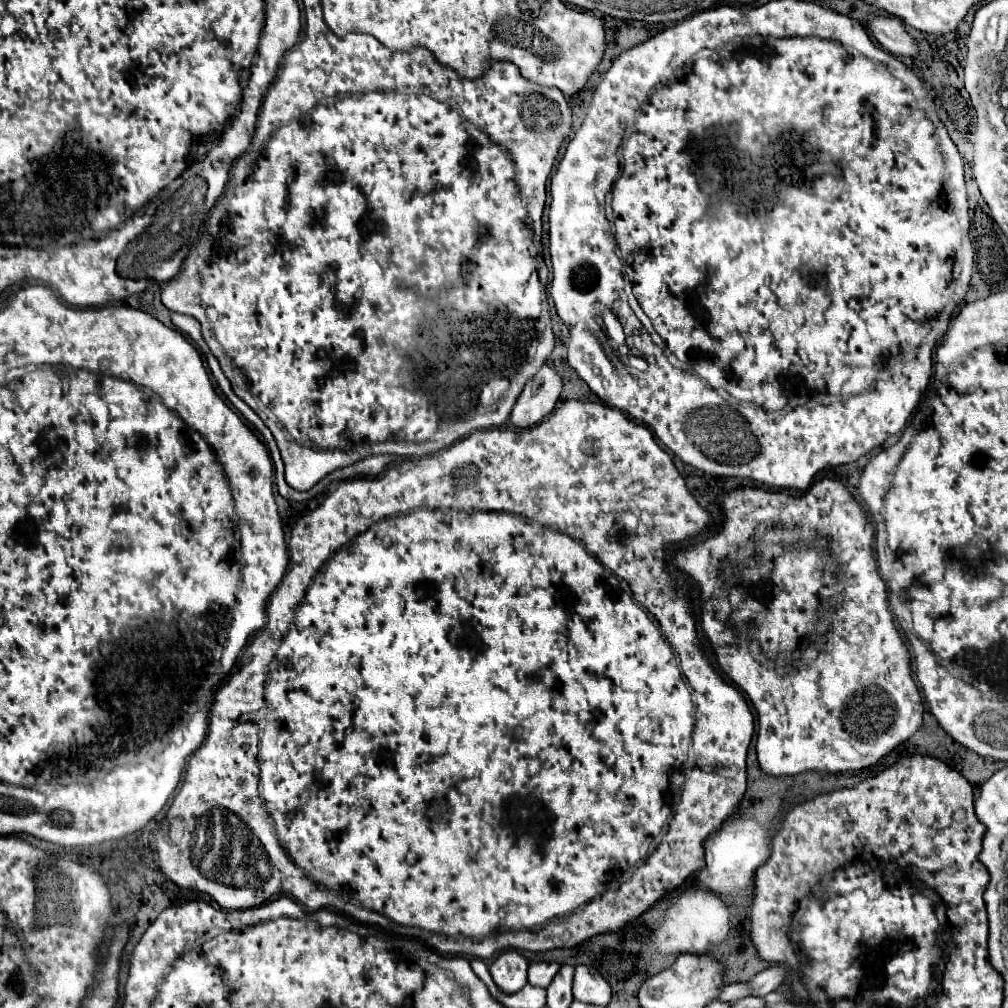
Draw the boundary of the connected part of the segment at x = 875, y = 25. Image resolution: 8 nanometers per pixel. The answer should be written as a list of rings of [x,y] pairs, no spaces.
[[[876,16],[870,20],[868,28],[872,30],[872,36],[880,42],[880,46],[884,46],[884,50],[888,50],[890,54],[902,58],[916,58],[920,54],[916,42],[904,30],[904,24],[898,18]]]

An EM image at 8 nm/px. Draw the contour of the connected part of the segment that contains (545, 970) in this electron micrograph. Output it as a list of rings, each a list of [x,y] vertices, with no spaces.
[[[532,962],[528,966],[528,982],[538,988],[548,988],[548,984],[552,982],[558,968],[560,968],[558,962],[550,962],[550,964],[548,962]]]

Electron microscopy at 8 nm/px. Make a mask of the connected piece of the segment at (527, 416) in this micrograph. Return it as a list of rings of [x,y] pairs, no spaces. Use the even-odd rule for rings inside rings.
[[[544,364],[538,374],[526,382],[520,400],[512,408],[510,422],[516,428],[530,428],[548,416],[562,392],[562,380],[554,368]]]

